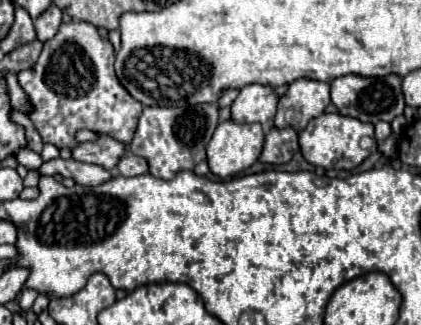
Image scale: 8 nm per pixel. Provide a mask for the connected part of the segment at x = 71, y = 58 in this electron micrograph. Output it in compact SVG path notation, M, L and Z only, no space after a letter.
M71 21L63 23L57 35L43 43L43 51L31 69L17 73L19 85L33 105L29 119L43 143L73 149L79 129L111 135L125 145L133 139L143 105L121 87L113 71L113 61L115 49L109 39L97 33L97 27L85 21Z

